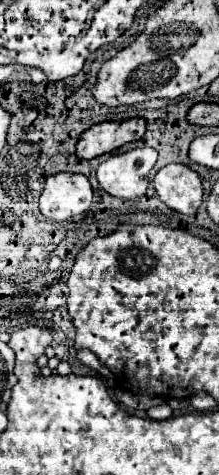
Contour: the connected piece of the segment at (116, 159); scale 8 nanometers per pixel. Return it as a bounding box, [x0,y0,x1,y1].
[96,146,158,198]

